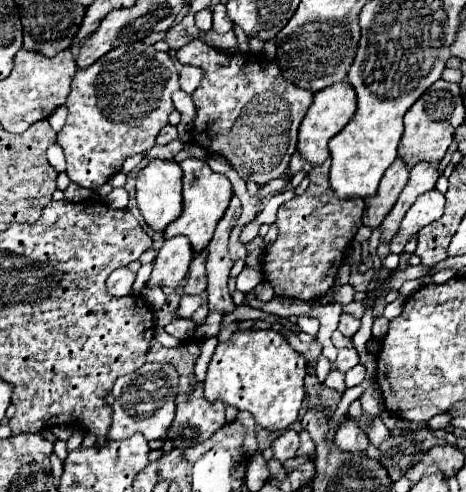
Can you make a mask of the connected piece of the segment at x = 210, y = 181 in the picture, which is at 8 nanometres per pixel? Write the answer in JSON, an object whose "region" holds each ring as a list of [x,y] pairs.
{"region":[[[185,159],[179,165],[183,169],[183,213],[173,223],[169,223],[169,227],[165,227],[163,235],[165,239],[185,235],[191,241],[193,251],[201,253],[209,245],[209,239],[213,237],[213,227],[217,227],[221,215],[225,215],[225,207],[229,207],[233,191],[229,179],[221,173],[215,173],[201,159]]]}

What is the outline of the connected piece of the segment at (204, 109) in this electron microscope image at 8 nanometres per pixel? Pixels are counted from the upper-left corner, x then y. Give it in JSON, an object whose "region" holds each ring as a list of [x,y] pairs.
{"region":[[[191,41],[177,51],[177,59],[179,63],[197,65],[205,71],[203,81],[191,95],[193,105],[197,109],[191,131],[193,141],[205,147],[207,151],[225,157],[227,163],[231,163],[231,167],[245,183],[253,181],[263,187],[271,179],[281,177],[287,171],[289,155],[297,149],[297,129],[313,101],[313,93],[285,81],[275,63],[261,65],[255,53],[221,53],[203,41]]]}

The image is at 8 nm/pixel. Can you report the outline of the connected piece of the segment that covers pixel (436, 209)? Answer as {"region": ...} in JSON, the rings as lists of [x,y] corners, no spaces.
{"region":[[[431,189],[425,195],[419,195],[417,201],[413,203],[413,207],[409,207],[409,211],[405,213],[397,235],[389,241],[389,251],[402,254],[405,243],[415,233],[419,233],[419,229],[423,229],[425,225],[437,221],[443,215],[443,205],[445,205],[445,197],[437,189]]]}

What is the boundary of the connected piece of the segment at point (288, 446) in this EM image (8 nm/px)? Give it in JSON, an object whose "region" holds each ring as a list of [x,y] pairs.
{"region":[[[289,429],[289,431],[285,431],[283,435],[279,435],[279,437],[271,443],[271,449],[273,449],[273,459],[285,461],[285,459],[295,457],[297,447],[299,447],[299,435],[297,435],[297,431]]]}

